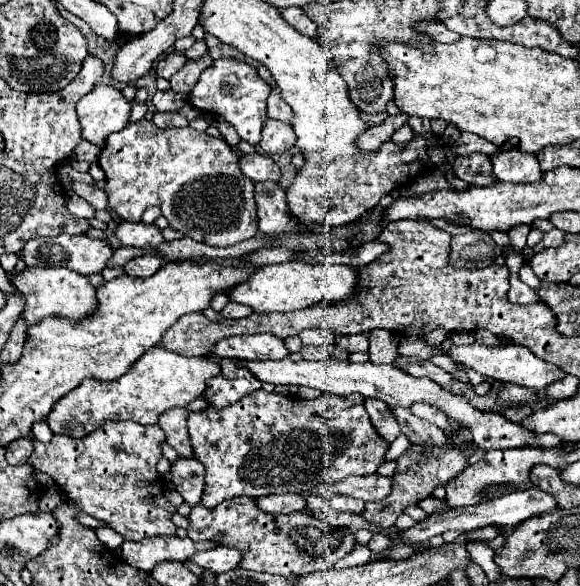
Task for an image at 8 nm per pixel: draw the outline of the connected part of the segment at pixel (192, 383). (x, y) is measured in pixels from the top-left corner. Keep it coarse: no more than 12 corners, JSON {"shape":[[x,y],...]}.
{"shape":[[155,345],[115,381],[85,379],[53,405],[53,433],[105,419],[151,425],[221,373],[213,355]]}

